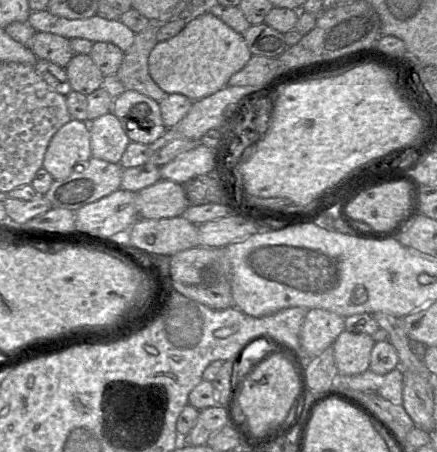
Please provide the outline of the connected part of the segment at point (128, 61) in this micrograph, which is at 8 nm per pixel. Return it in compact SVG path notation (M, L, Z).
M150 21L141 32L135 34L131 47L124 52L124 58L116 75L126 90L134 90L160 103L166 94L152 79L148 70L148 57L158 43L157 32L163 21Z

